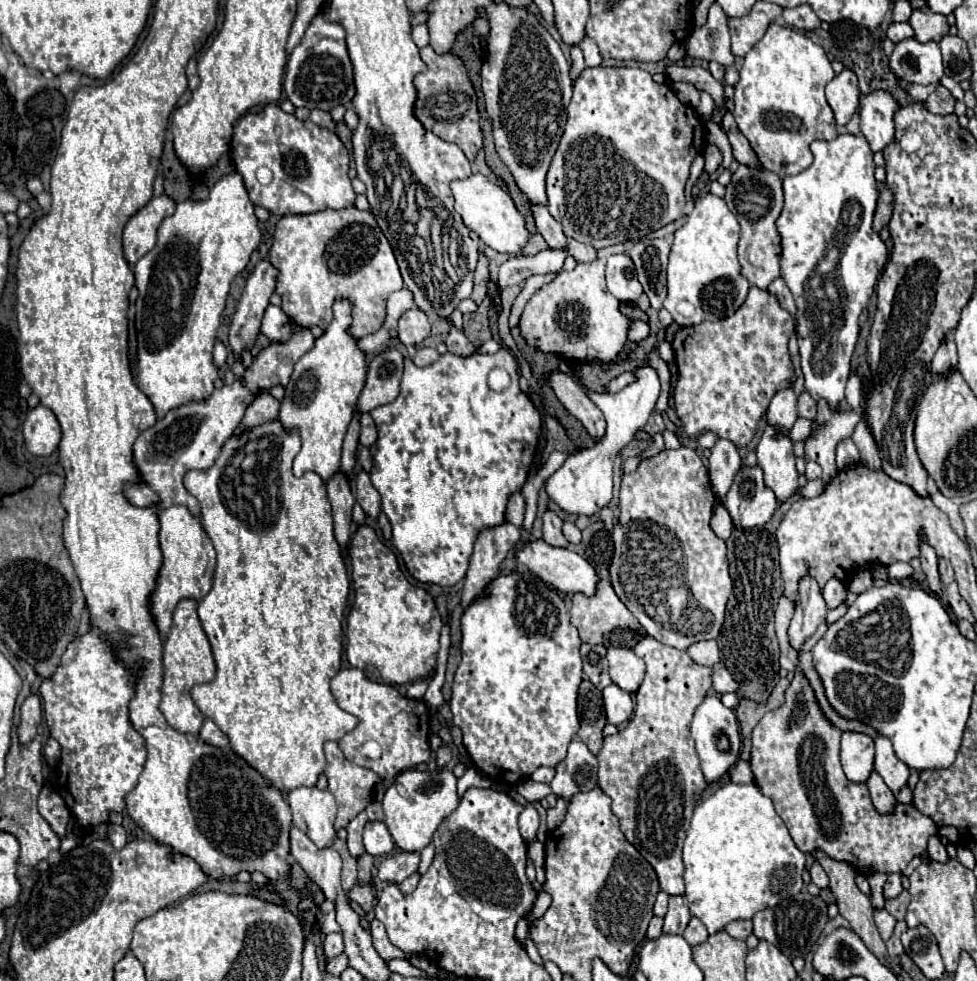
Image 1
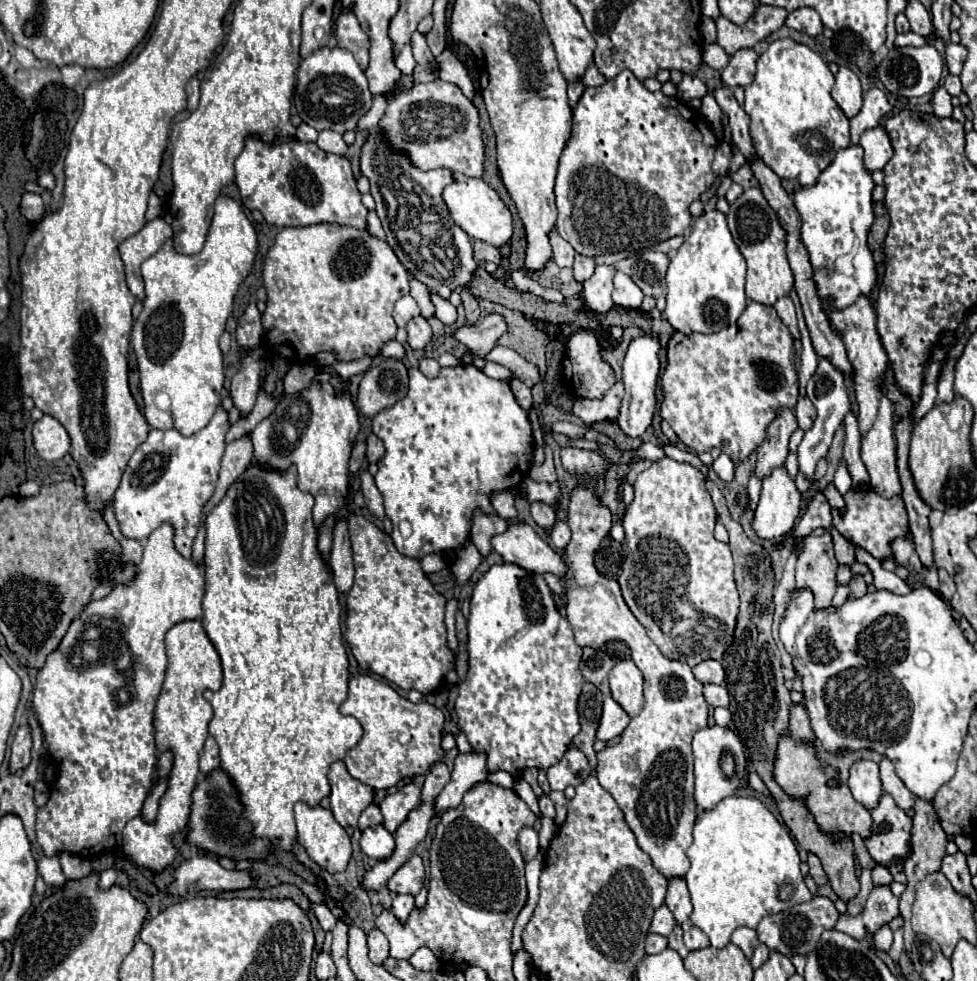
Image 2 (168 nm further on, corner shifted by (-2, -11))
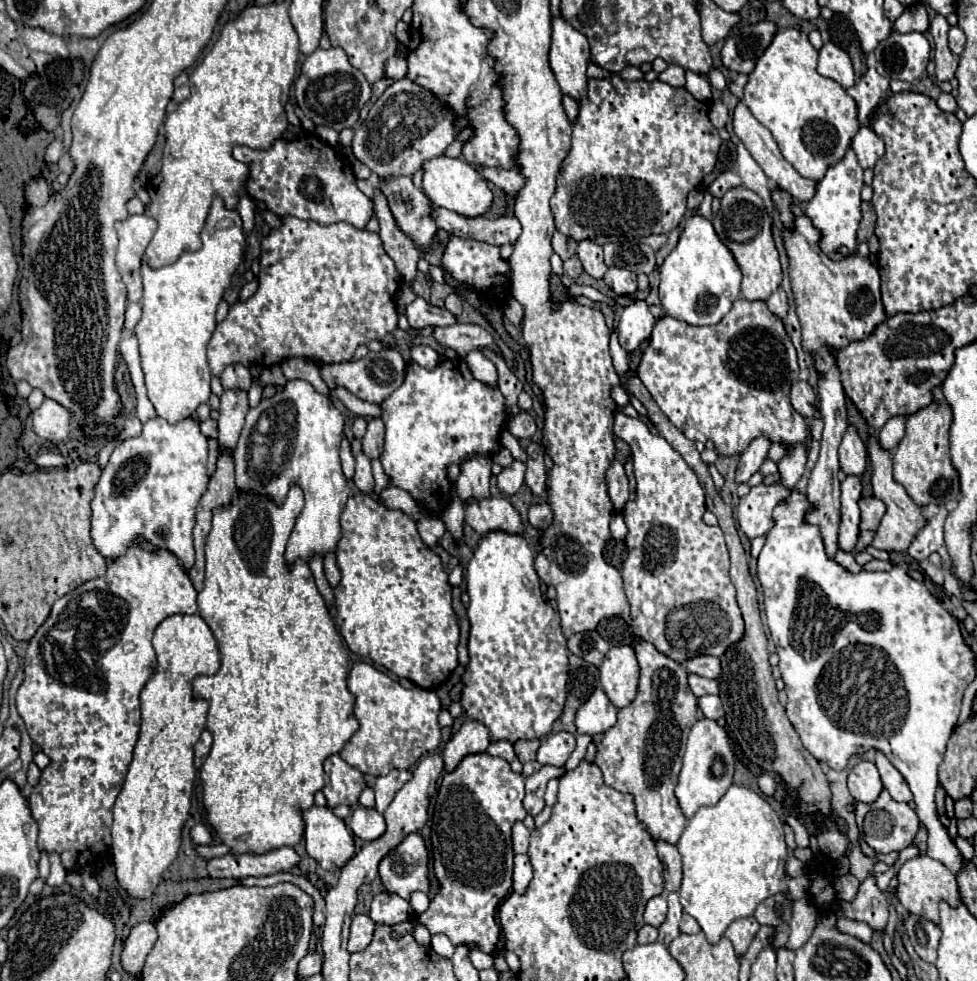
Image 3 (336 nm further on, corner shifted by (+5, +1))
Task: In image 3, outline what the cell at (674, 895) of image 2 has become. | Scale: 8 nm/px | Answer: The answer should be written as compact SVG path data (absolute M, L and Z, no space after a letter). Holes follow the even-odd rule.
M656 840L656 850L660 856L660 862L664 864L664 882L666 892L678 892L682 882L682 856L676 850L674 844L668 844L664 840Z

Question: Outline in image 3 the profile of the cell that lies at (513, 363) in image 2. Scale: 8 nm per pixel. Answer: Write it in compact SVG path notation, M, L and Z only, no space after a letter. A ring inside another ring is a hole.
M456 322L456 324L446 326L446 328L434 328L434 340L436 340L438 344L446 346L446 348L456 350L460 358L464 358L464 356L466 356L470 350L478 350L478 348L484 348L484 346L494 348L494 350L498 352L496 344L492 342L492 336L490 336L490 334L488 334L484 328L480 328L480 326L476 326L476 324L460 324L460 322Z

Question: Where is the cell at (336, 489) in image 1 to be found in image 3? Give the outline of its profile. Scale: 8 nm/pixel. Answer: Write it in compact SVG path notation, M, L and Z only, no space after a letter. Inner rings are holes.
M326 554L326 556L324 556L324 574L326 574L328 584L330 584L332 588L336 588L338 582L340 582L340 570L338 570L338 566L336 566L334 554Z

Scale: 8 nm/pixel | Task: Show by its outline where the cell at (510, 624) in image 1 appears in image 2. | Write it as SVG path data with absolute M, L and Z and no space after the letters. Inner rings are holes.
M515 564L491 566L491 570L477 582L471 596L469 630L469 672L459 684L455 702L457 726L467 736L473 752L487 754L487 770L505 770L519 778L523 770L547 770L563 758L571 740L579 732L577 700L583 686L579 670L581 648L575 644L571 624L555 606L553 594L541 574L527 572Z

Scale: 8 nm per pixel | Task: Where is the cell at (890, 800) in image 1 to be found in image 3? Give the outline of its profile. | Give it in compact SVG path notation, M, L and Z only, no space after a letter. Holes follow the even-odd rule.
M882 790L878 800L872 804L862 804L862 802L856 804L856 822L858 822L860 834L866 840L866 844L874 852L880 852L880 854L904 850L906 846L910 846L914 842L914 836L920 828L920 820L916 816L916 812L908 804L892 800L892 796L886 790Z

